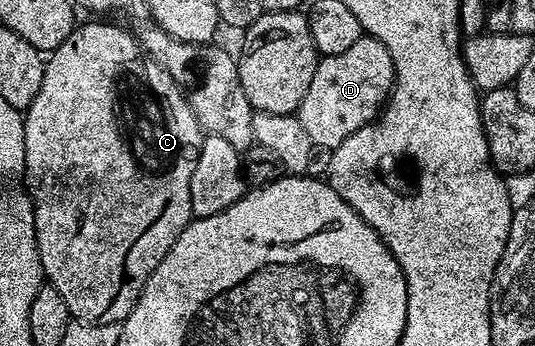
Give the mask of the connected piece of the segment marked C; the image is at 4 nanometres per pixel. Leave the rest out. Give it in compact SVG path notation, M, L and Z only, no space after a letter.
M82 24L73 27L72 33L52 49L44 66L42 86L32 105L23 113L24 184L32 198L38 254L45 281L62 294L69 317L82 324L120 324L138 302L158 262L166 258L182 230L194 219L190 206L190 178L194 178L194 162L198 162L205 133L200 131L200 123L194 118L194 110L188 104L183 87L170 78L164 67L144 53L144 47L129 29L127 32L116 24Z

